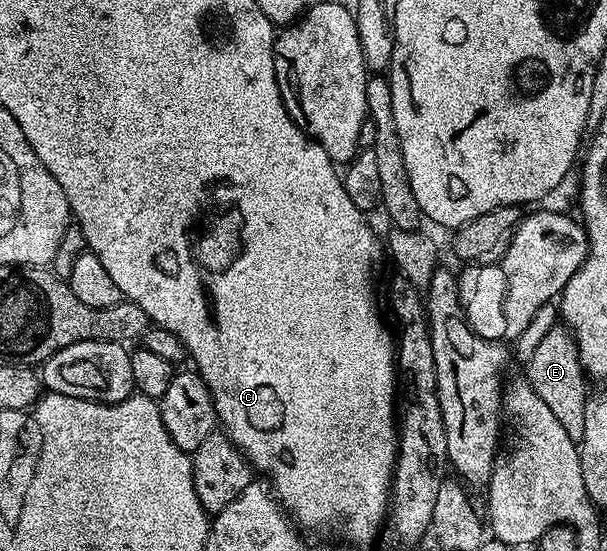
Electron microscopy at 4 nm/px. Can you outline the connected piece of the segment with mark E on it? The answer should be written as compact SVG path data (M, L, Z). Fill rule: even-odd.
M556 326L544 335L539 346L535 347L534 354L524 365L524 379L543 400L544 405L555 414L556 420L567 430L569 438L576 442L583 438L583 425L587 418L587 398L591 388L587 386L585 369L581 367L579 350L573 333L564 326Z

